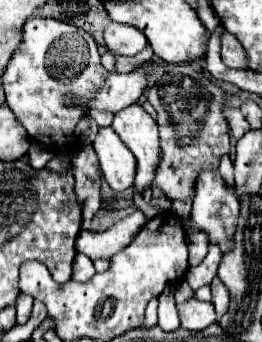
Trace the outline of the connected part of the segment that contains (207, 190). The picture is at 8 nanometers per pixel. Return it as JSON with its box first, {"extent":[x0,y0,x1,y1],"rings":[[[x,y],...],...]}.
{"extent":[191,169,239,249],"rings":[[[203,169],[197,177],[195,185],[195,201],[191,219],[209,235],[209,241],[219,243],[221,249],[227,249],[231,245],[231,233],[235,233],[237,225],[237,213],[239,213],[239,201],[235,195],[235,187],[231,187],[219,173],[219,169]]]}

